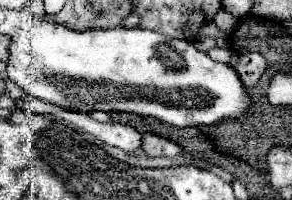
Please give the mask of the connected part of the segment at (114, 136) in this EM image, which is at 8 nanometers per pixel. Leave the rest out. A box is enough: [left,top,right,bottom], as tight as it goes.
[58,109,142,151]

